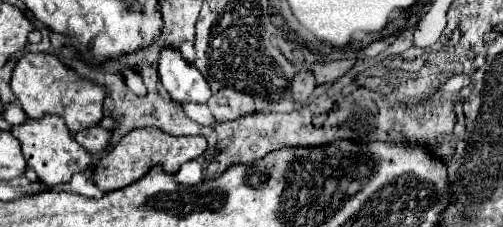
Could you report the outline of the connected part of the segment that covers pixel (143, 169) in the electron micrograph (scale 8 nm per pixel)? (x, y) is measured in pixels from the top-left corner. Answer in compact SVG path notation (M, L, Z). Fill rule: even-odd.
M140 128L126 134L120 140L120 144L116 144L114 150L108 152L96 164L92 178L100 190L112 192L112 190L130 186L132 182L138 182L156 164L160 164L168 174L176 174L184 162L198 158L204 150L206 150L206 140L200 136L172 136L158 128Z

